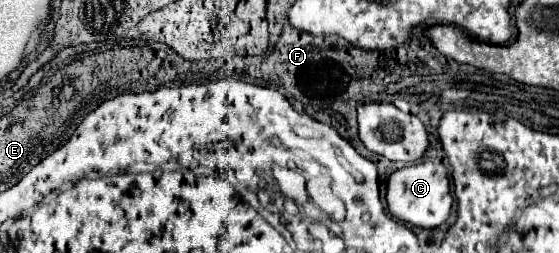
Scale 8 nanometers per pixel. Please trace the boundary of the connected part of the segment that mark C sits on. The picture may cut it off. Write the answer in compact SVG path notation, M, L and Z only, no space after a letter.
M421 162L415 166L405 166L395 170L387 180L387 206L389 206L389 212L401 222L407 222L419 228L441 226L449 218L453 208L447 168L441 162Z

